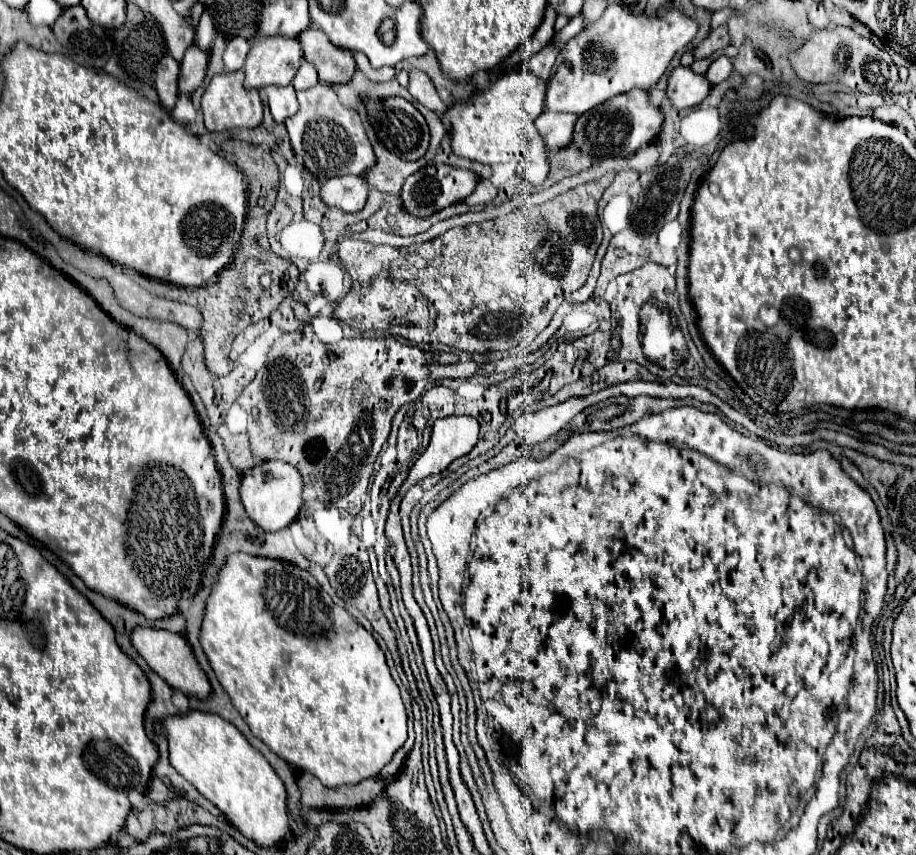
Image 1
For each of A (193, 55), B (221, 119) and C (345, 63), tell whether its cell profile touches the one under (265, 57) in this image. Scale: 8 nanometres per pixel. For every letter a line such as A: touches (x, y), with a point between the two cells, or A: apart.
A: apart
B: touches (247, 88)
C: touches (300, 47)

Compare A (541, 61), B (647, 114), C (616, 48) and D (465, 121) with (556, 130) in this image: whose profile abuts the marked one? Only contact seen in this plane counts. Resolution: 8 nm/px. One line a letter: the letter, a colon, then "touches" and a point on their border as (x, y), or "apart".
A: apart
B: touches (573, 128)
C: touches (561, 112)
D: touches (539, 132)

